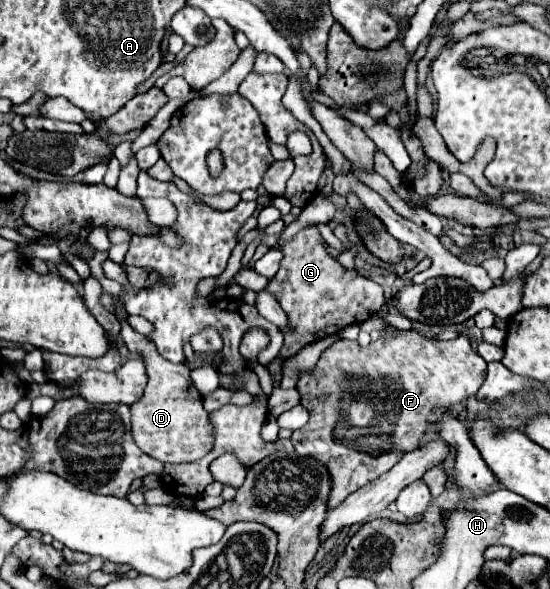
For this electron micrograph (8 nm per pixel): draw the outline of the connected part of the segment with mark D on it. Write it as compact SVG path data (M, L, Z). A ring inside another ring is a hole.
M125 319L121 321L121 339L129 351L143 355L149 375L143 397L137 403L131 403L131 433L139 449L163 463L193 463L205 457L213 449L215 433L209 413L203 409L203 397L189 377L189 369L183 363L175 365L165 361L155 345L147 341L145 335L133 331Z

